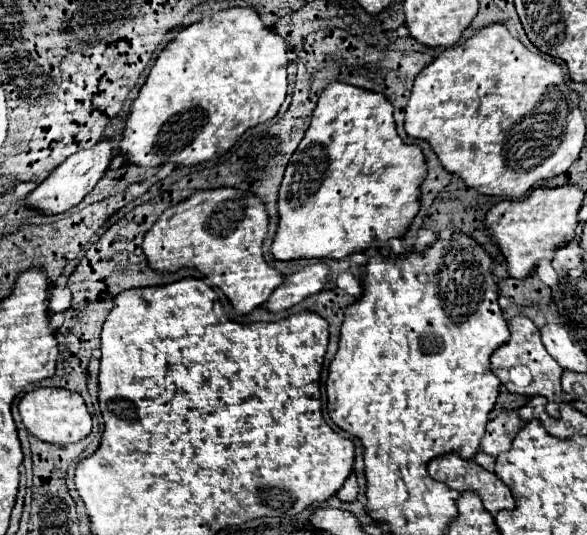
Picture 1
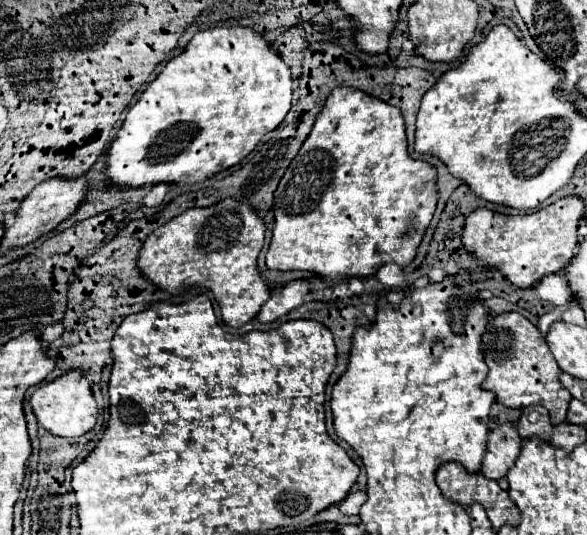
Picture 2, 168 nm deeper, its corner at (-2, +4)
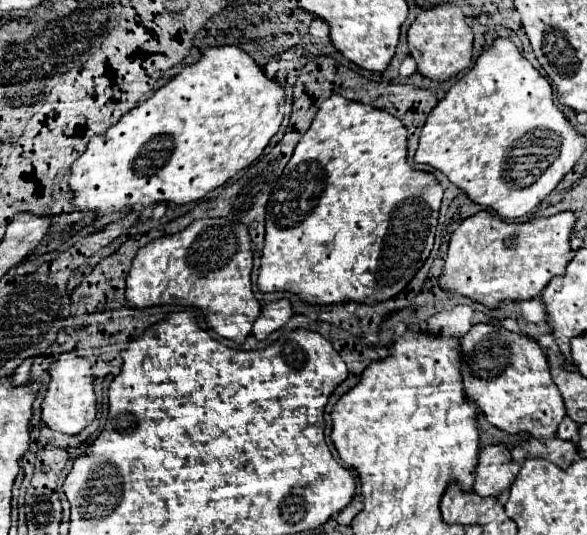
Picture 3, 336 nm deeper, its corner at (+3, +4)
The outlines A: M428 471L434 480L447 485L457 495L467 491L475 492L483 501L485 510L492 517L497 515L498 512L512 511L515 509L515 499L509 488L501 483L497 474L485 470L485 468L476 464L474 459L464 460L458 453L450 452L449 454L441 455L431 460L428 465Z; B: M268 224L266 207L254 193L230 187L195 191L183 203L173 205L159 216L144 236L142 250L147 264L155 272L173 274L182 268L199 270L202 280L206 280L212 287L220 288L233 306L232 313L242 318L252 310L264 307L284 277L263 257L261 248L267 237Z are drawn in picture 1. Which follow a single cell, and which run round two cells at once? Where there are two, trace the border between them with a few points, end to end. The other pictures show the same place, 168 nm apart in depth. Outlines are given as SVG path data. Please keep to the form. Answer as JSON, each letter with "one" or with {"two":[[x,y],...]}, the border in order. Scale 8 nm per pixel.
{"A":"one","B":"one"}

